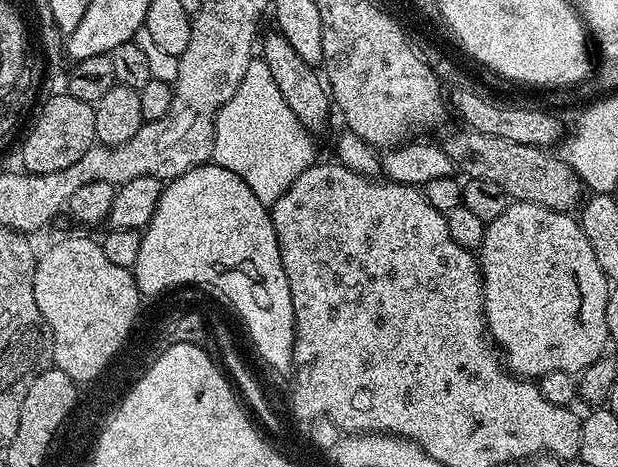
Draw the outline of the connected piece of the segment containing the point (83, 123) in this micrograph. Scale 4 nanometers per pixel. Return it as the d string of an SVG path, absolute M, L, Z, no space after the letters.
M68 91L64 93L54 93L46 102L41 102L42 110L38 113L38 118L34 121L34 126L26 133L26 142L22 145L22 165L21 168L27 173L51 173L52 171L62 171L64 167L72 167L84 151L91 149L97 142L96 135L96 115L94 105L84 99L76 99Z

